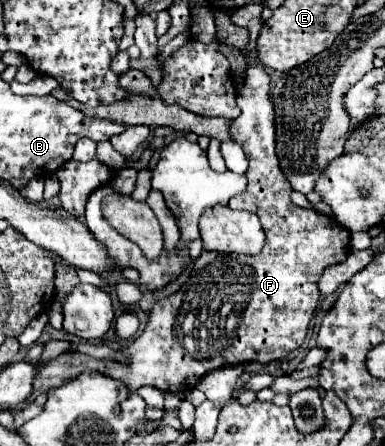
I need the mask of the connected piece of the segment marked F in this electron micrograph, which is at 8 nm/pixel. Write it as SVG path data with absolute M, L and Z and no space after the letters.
M257 49L247 51L247 55L249 55L249 63L245 73L245 85L237 95L237 105L241 107L241 115L231 123L229 133L243 147L249 159L249 169L245 173L249 183L245 193L229 201L229 207L245 209L259 217L261 227L265 231L265 245L261 253L237 255L237 253L203 251L201 257L193 261L189 279L181 285L181 289L175 295L159 299L153 305L145 331L141 333L141 337L135 339L133 345L125 349L125 355L131 359L131 365L119 365L109 359L93 359L81 353L63 353L49 363L41 363L39 375L33 383L37 391L49 391L53 387L63 385L67 379L87 369L93 369L123 381L129 387L129 391L137 391L143 385L151 385L165 393L167 391L185 393L193 389L201 381L201 377L205 377L209 371L215 371L227 365L243 365L249 361L259 361L259 363L279 361L289 353L293 353L295 349L299 349L301 343L305 341L313 311L321 297L317 289L317 281L329 265L337 265L347 259L351 233L345 231L345 227L341 227L333 217L321 215L311 209L301 209L291 203L291 185L287 183L279 167L279 159L275 155L275 111L269 101L271 77L267 75L265 65L259 61Z

